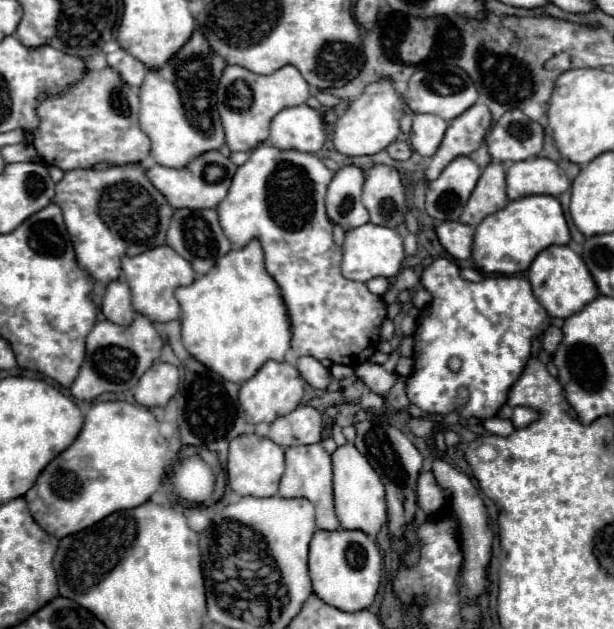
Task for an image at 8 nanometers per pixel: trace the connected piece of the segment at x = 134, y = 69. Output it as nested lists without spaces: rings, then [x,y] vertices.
[[[124,49],[108,53],[106,59],[108,59],[108,67],[112,67],[114,71],[118,71],[126,85],[130,85],[130,87],[142,87],[142,79],[146,77],[148,69],[138,59],[134,59]]]

